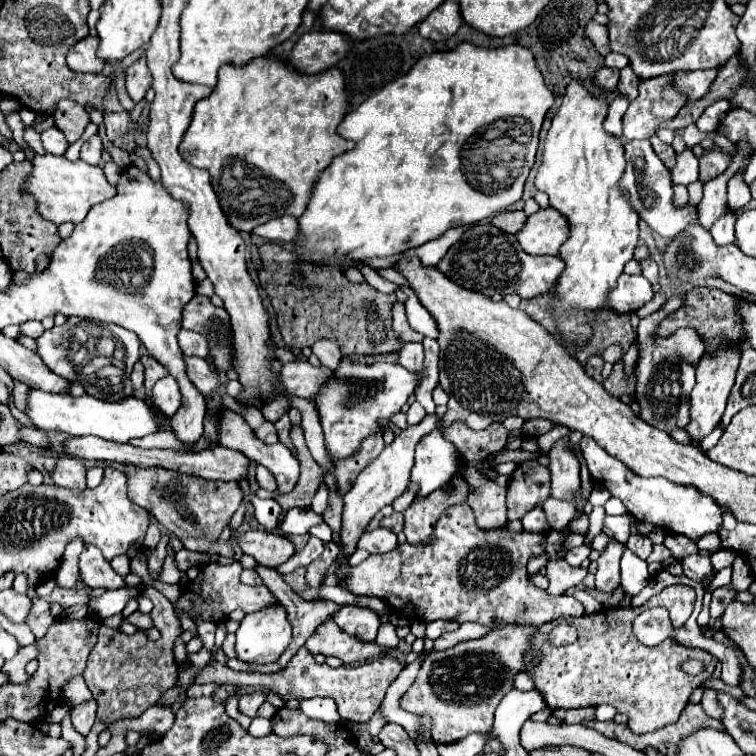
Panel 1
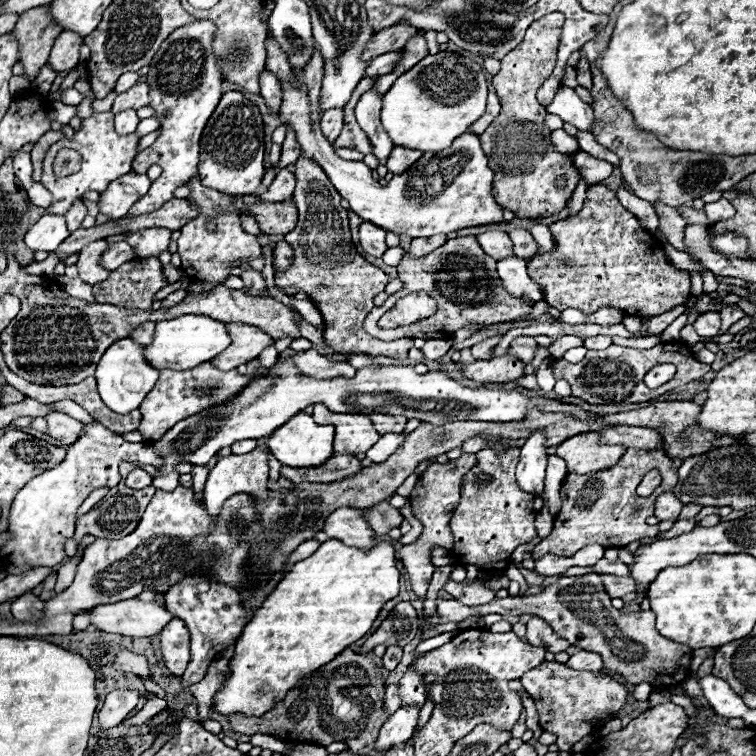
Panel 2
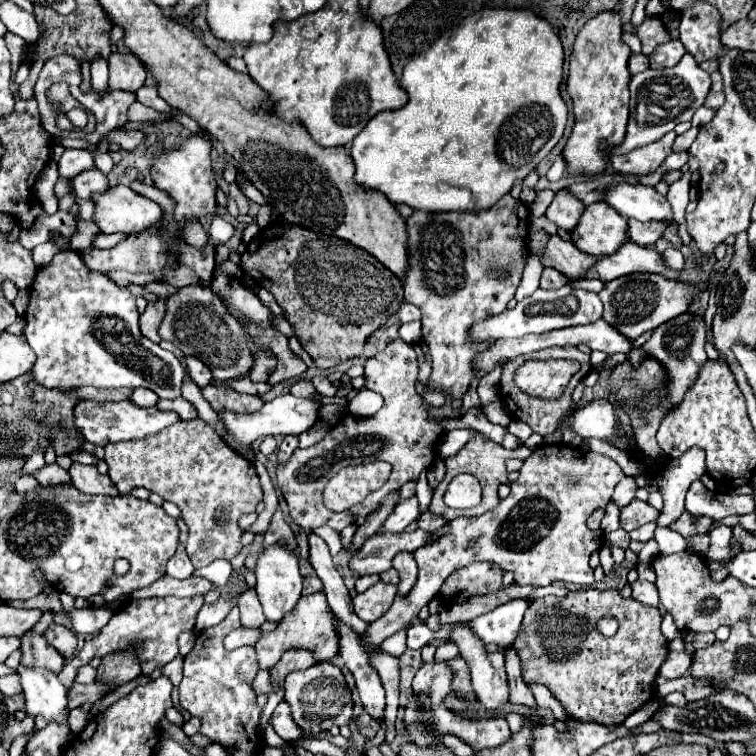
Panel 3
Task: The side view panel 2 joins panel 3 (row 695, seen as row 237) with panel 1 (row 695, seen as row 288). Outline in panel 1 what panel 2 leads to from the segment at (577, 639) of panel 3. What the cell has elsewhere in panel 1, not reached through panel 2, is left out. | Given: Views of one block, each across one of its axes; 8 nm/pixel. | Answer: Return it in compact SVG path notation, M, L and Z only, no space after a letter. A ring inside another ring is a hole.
M668 586L664 588L660 594L652 596L652 600L648 600L644 606L640 608L606 608L598 614L592 614L592 616L580 616L576 620L560 620L560 624L572 624L576 626L578 630L578 640L574 644L568 644L568 646L554 646L548 638L550 630L554 628L556 622L552 624L544 624L538 628L536 636L534 636L534 646L542 650L542 662L540 666L536 668L530 668L528 674L534 678L534 684L536 684L536 690L544 696L548 708L584 708L584 706L598 706L598 704L612 704L618 712L626 712L630 716L628 720L628 726L632 728L632 732L636 734L644 734L644 732L654 732L656 728L664 728L664 724L674 724L680 716L680 712L684 710L684 706L688 704L688 698L692 694L694 688L698 688L704 680L708 680L718 664L718 660L704 652L704 650L698 650L698 648L688 648L688 646L682 646L678 644L676 640L668 638L664 640L662 644L654 646L654 648L648 648L644 646L632 632L632 622L634 618L644 612L646 608L652 608L652 606L662 606L670 612L670 622L674 628L680 628L680 624L684 624L684 620L688 620L688 616L692 614L692 608L694 608L694 592L692 588L688 586ZM688 658L698 658L706 664L706 670L698 676L690 676L686 672L682 672L680 664L682 660L688 660Z

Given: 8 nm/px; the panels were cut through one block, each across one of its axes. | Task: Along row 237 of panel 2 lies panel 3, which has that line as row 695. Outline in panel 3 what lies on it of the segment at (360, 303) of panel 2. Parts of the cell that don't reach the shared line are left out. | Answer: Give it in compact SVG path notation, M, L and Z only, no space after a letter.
M326 662L326 664L314 664L306 670L298 670L288 674L284 700L292 708L292 718L300 726L304 734L322 734L328 732L332 726L346 726L352 720L352 698L350 688L344 682L344 676L338 666Z

